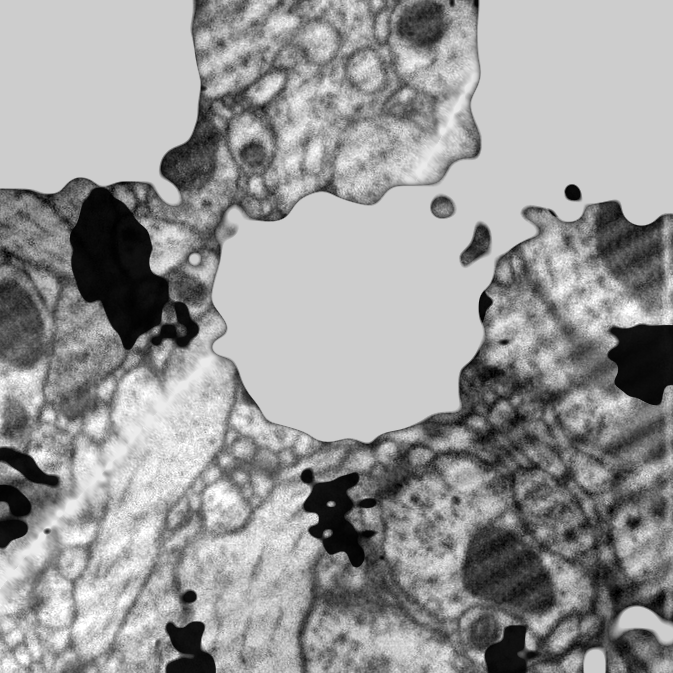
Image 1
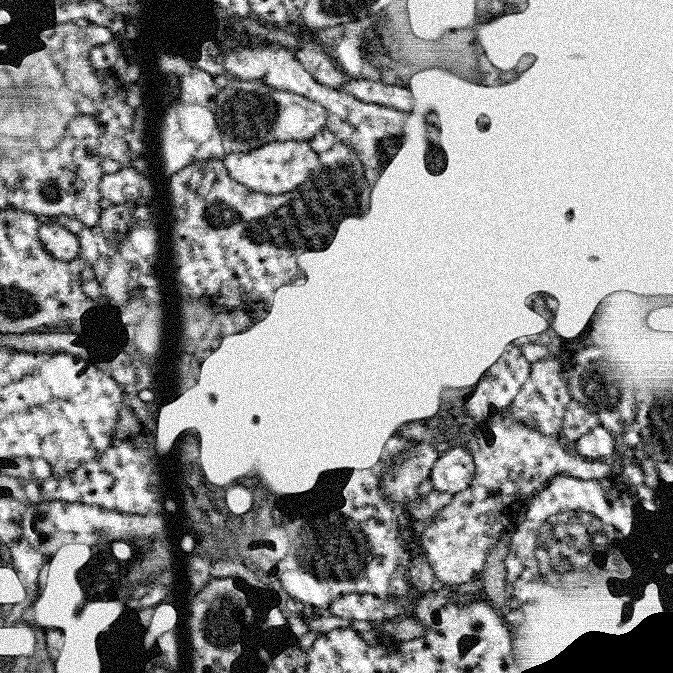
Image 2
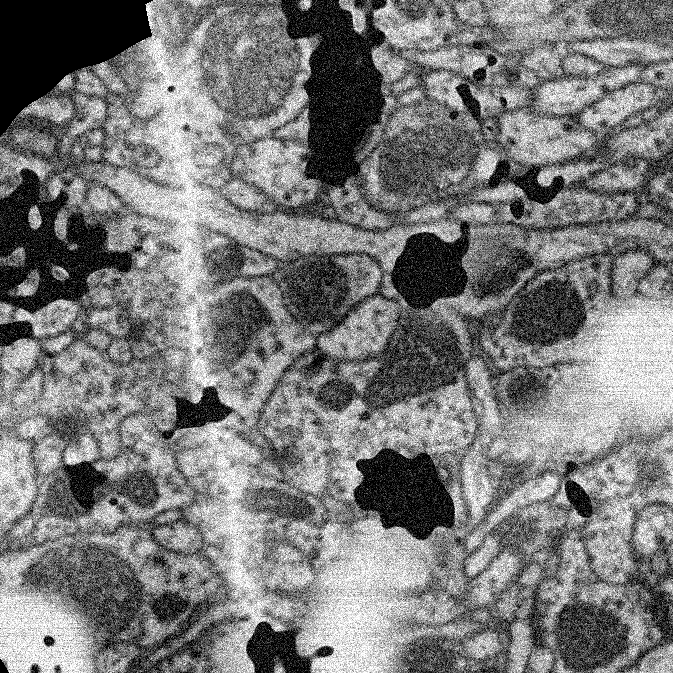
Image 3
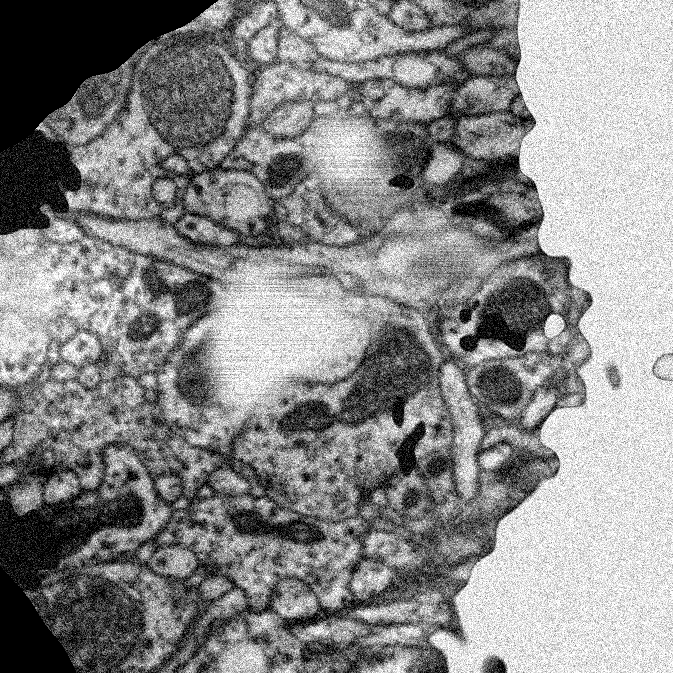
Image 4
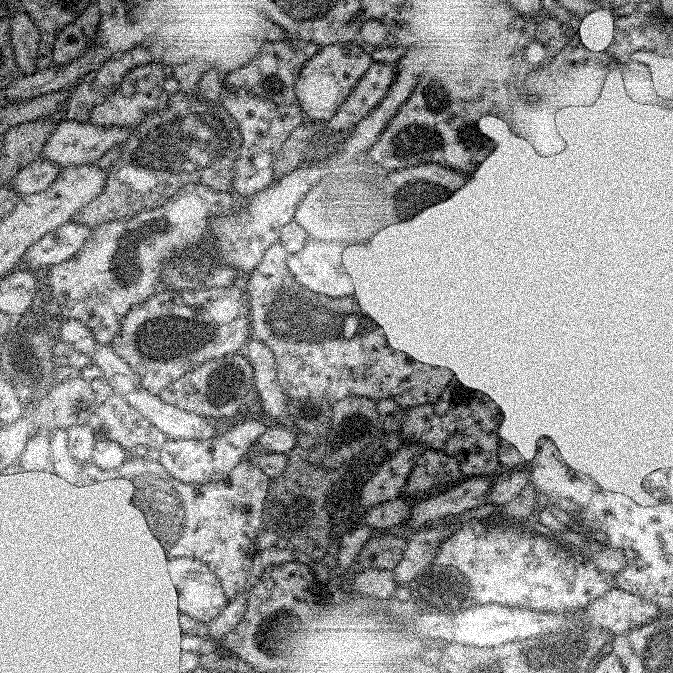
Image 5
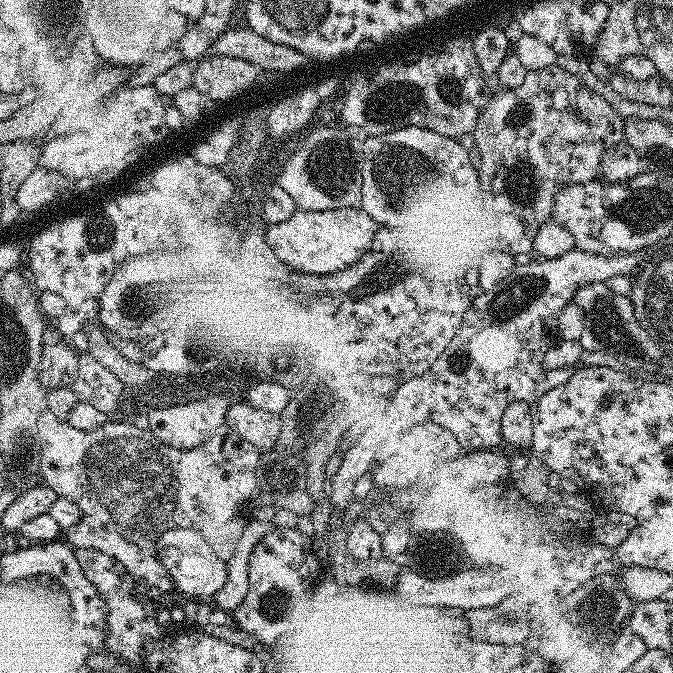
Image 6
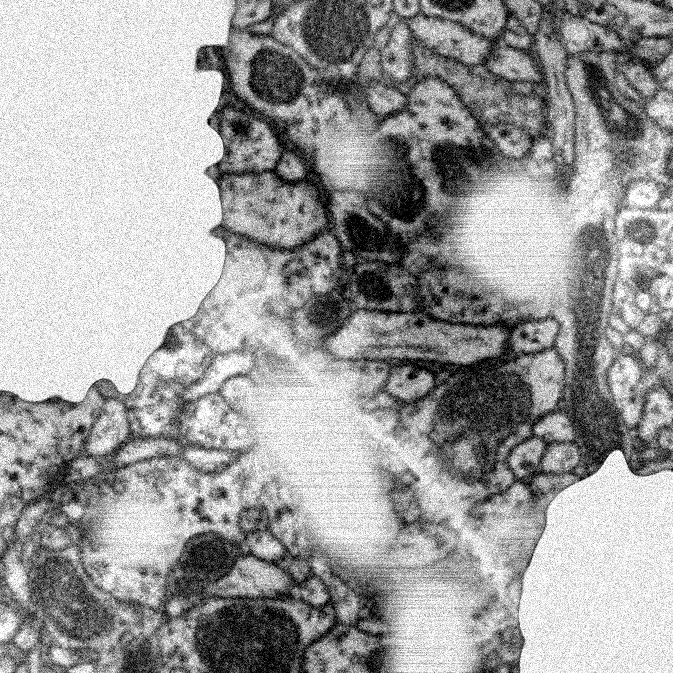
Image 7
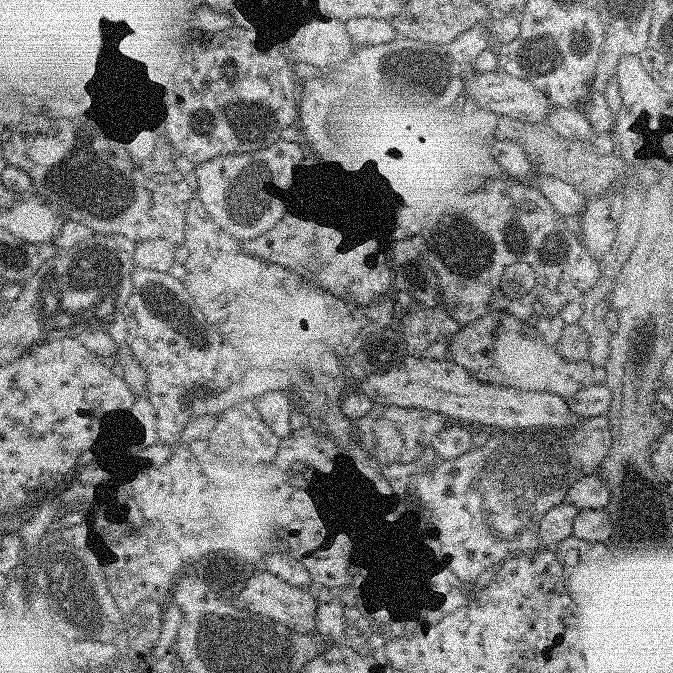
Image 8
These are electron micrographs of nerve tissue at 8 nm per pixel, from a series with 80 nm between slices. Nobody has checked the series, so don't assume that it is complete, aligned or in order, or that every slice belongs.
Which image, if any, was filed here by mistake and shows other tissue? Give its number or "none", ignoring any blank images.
1

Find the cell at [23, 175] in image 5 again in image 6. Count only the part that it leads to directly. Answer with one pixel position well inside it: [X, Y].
[40, 189]

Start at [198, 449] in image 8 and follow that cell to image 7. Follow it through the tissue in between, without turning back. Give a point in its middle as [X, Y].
[210, 461]

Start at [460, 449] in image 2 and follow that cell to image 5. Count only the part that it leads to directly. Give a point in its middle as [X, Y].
[188, 585]

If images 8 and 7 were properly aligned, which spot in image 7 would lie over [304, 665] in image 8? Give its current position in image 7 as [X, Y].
[300, 643]

